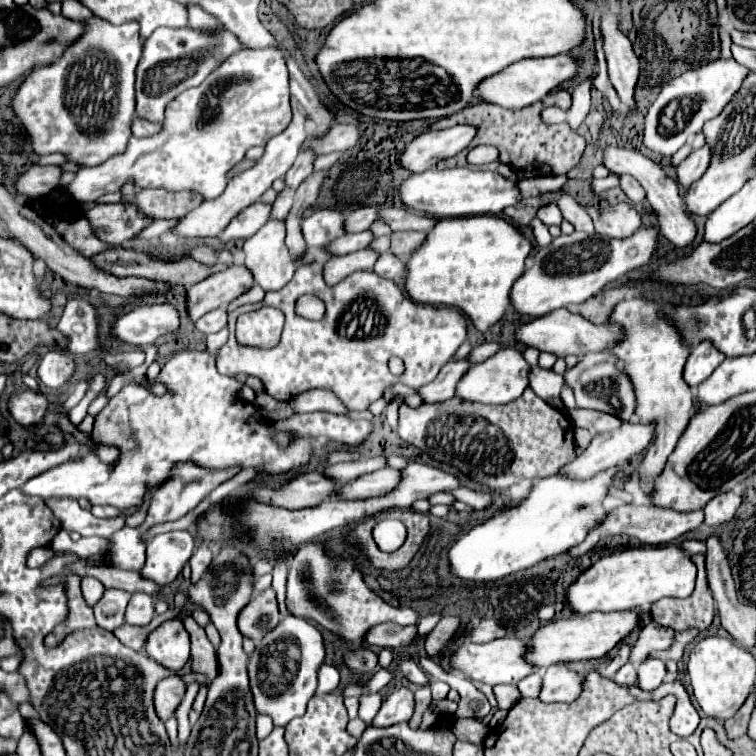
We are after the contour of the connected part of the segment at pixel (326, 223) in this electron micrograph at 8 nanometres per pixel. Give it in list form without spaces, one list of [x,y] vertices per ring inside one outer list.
[[[316,209],[310,217],[302,219],[302,237],[306,247],[324,247],[342,233],[342,215],[332,209]]]

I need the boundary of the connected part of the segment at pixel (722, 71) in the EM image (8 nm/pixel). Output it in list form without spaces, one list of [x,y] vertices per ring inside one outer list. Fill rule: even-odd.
[[[720,57],[698,69],[688,69],[680,77],[674,77],[668,83],[664,83],[646,115],[644,145],[654,153],[672,157],[692,135],[696,135],[702,129],[706,121],[722,113],[722,109],[732,101],[734,93],[740,91],[748,73],[750,69],[738,65],[732,57]],[[668,107],[672,109],[672,113],[666,113]]]

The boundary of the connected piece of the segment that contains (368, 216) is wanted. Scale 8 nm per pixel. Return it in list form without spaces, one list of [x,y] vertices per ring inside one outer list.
[[[360,207],[346,215],[344,229],[346,229],[346,233],[366,231],[374,223],[374,217],[376,217],[376,207]]]

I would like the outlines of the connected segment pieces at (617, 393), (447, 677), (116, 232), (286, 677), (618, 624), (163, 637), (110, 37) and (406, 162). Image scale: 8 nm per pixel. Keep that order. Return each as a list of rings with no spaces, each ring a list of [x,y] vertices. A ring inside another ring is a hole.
[[[586,353],[584,359],[566,369],[564,385],[574,391],[578,407],[614,413],[622,421],[628,421],[634,413],[634,393],[630,389],[630,381],[626,381],[626,375],[616,369],[616,361],[610,353]]]
[[[420,657],[420,663],[422,663],[422,669],[428,671],[432,677],[448,683],[450,689],[456,689],[456,691],[460,693],[460,703],[458,703],[458,709],[456,709],[456,715],[458,715],[458,717],[484,719],[484,717],[490,713],[490,703],[488,703],[488,699],[486,699],[468,679],[464,679],[464,677],[458,675],[458,673],[444,671],[442,667],[438,667],[438,665],[436,665],[432,659],[428,659],[428,657]]]
[[[94,205],[92,209],[84,211],[84,219],[88,219],[94,235],[112,247],[122,245],[124,241],[132,239],[142,227],[150,223],[148,217],[142,217],[134,209],[134,205]]]
[[[286,615],[270,633],[264,635],[262,643],[256,645],[254,653],[248,659],[248,677],[256,711],[270,715],[274,725],[282,727],[286,727],[288,721],[292,721],[294,717],[300,717],[306,711],[306,703],[314,695],[316,673],[324,663],[324,657],[326,651],[320,631],[302,617]],[[286,635],[290,635],[290,643],[302,643],[302,663],[298,667],[294,665],[290,653],[282,651],[280,647],[280,641],[284,641]]]
[[[622,611],[622,613],[590,613],[590,615],[574,615],[570,619],[550,621],[526,641],[526,653],[522,655],[528,665],[536,671],[546,671],[548,667],[570,661],[584,661],[604,657],[616,643],[620,643],[632,629],[638,627],[638,611]]]
[[[168,619],[146,637],[146,653],[170,671],[178,671],[190,659],[190,635],[180,619]]]
[[[96,15],[82,19],[84,27],[80,37],[74,39],[58,59],[48,65],[34,67],[18,87],[12,97],[12,111],[20,119],[22,127],[30,137],[32,151],[36,155],[62,153],[68,163],[78,163],[80,167],[102,165],[106,159],[124,153],[126,141],[132,137],[132,119],[134,119],[134,71],[142,55],[142,39],[138,21],[112,25],[106,19]]]
[[[470,125],[426,131],[404,147],[400,155],[400,167],[404,167],[408,173],[422,173],[432,169],[438,161],[460,153],[472,141],[474,133],[476,129]]]

